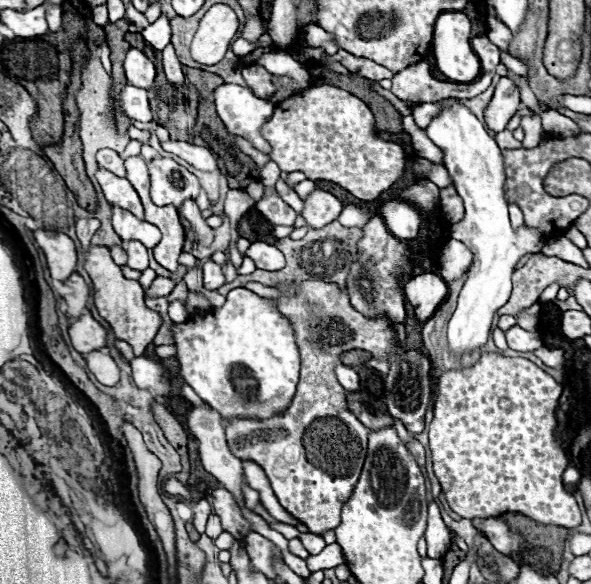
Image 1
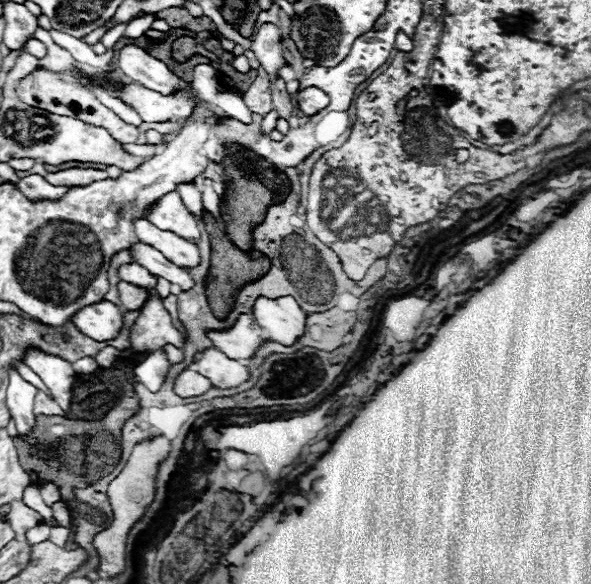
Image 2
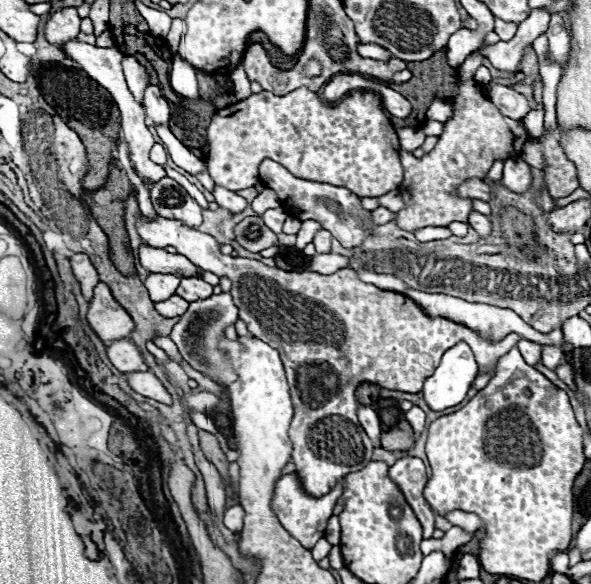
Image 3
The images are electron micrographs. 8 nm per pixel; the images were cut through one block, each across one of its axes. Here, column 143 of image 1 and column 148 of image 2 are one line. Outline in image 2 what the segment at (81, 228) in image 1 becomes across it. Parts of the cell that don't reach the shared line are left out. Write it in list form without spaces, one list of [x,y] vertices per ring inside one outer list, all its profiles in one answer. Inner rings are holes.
[[[146,290],[148,298],[130,330],[130,342],[134,352],[152,354],[166,344],[182,348],[182,336],[174,328],[168,310],[162,304],[162,298],[156,290]]]

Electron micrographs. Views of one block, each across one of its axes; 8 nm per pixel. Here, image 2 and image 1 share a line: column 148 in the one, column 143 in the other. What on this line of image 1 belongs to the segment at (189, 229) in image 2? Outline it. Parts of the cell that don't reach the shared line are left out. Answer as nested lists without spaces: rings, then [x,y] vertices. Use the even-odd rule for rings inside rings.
[[[100,168],[96,172],[96,178],[102,186],[102,192],[106,196],[106,200],[112,204],[112,206],[118,206],[118,208],[124,208],[128,212],[132,212],[136,218],[144,220],[144,210],[142,210],[142,202],[136,194],[136,190],[132,188],[132,184],[126,180],[126,178],[118,178],[114,176],[112,172]]]

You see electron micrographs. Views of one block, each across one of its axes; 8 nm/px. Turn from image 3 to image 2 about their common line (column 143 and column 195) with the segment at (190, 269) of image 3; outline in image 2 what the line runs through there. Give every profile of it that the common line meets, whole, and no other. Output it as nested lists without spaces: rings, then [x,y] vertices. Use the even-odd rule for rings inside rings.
[[[146,218],[134,220],[132,224],[136,228],[138,240],[152,244],[156,250],[160,250],[164,256],[168,256],[168,260],[172,260],[174,264],[180,264],[182,268],[186,268],[186,266],[196,266],[200,262],[200,252],[194,242],[190,242],[170,230],[160,230]]]

